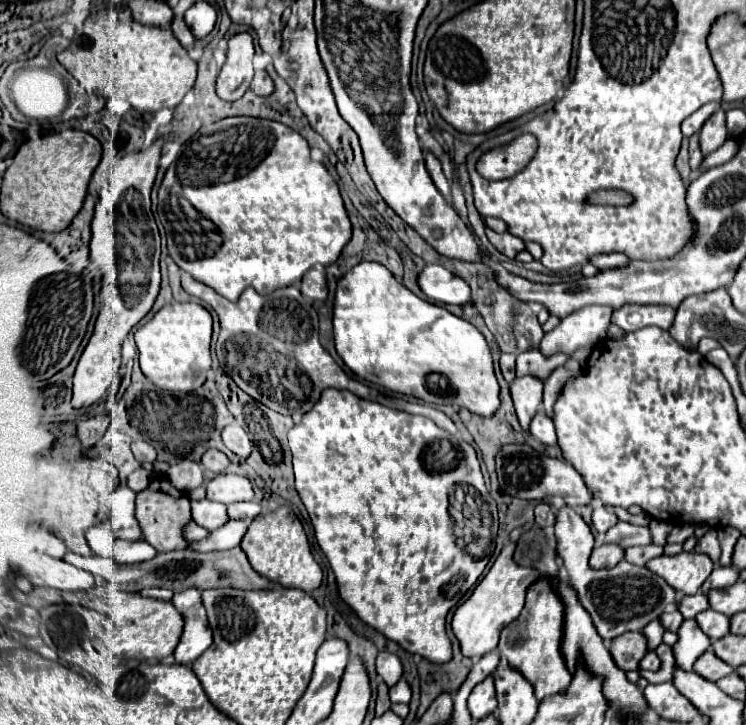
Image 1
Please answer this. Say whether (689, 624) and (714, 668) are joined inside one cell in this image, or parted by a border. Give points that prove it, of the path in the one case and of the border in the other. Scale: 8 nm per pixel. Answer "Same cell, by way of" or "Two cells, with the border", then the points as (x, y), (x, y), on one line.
Two cells, with the border (693, 670), (693, 666), (695, 665), (696, 659), (698, 659), (698, 657), (701, 657), (706, 651), (708, 651), (708, 649), (711, 648)

